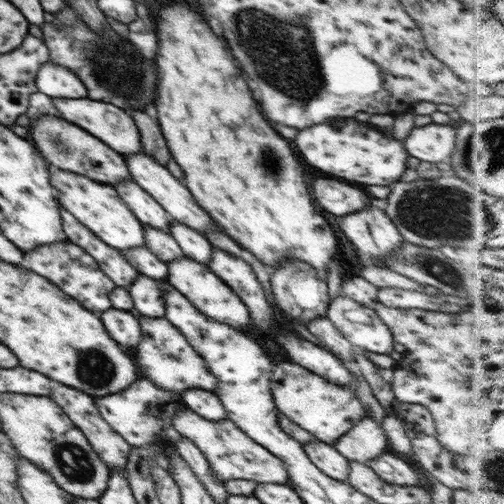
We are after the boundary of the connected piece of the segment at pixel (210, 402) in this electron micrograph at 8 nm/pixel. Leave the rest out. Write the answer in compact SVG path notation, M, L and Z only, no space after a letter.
M191 388L186 389L181 397L186 407L191 408L205 420L217 422L227 419L227 410L212 391Z

